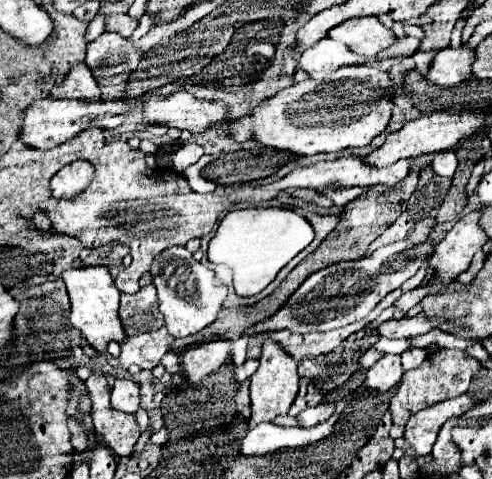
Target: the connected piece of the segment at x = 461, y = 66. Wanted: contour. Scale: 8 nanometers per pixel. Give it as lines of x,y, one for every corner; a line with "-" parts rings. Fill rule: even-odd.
441,49
435,55
427,81
441,87
455,87
463,81
469,81
473,79
473,61
475,53
471,49

